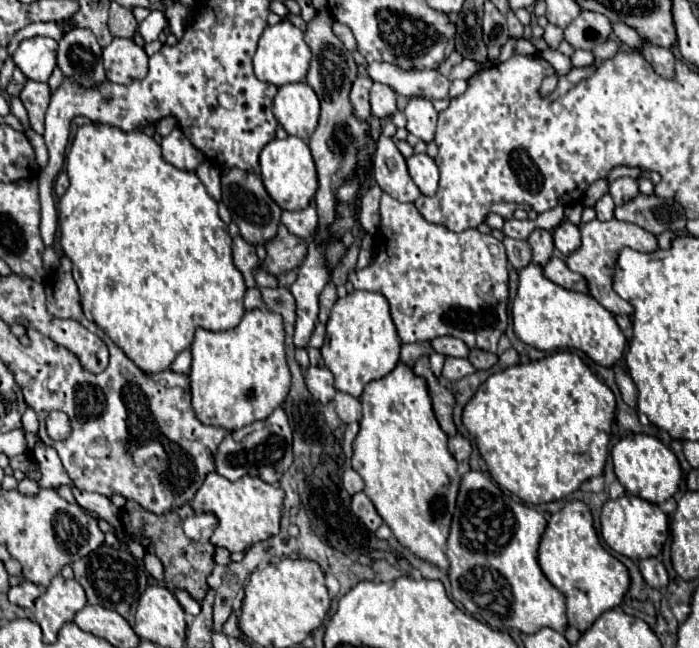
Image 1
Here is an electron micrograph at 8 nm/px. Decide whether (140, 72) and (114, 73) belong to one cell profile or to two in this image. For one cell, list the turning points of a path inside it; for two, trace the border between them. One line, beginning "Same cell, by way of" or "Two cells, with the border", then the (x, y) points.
Same cell, by way of (114, 71)

